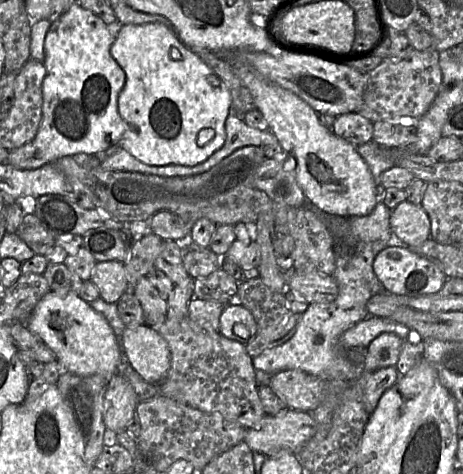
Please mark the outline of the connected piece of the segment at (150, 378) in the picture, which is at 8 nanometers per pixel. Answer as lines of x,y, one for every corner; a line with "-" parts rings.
125,327
121,334
125,360
148,383
159,384
168,375
171,352
165,339
152,327

